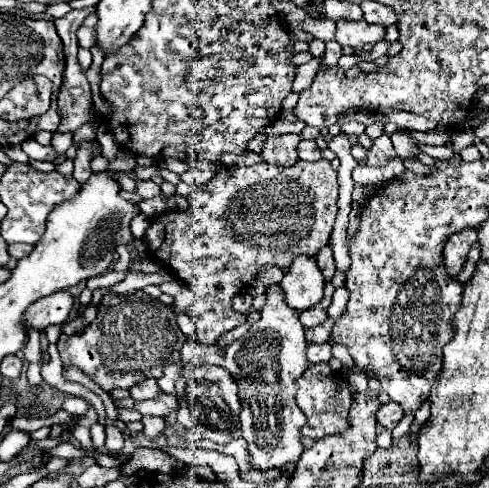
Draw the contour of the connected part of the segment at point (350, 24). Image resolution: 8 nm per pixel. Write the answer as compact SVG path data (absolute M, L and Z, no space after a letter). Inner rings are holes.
M335 20L337 24L337 32L335 32L335 40L341 46L353 46L353 48L361 48L365 44L375 44L379 40L383 40L385 28L383 26L375 26L375 24L367 24L365 20Z

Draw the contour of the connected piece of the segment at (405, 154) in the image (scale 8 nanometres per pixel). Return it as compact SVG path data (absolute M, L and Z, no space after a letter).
M401 131L401 133L398 133L398 139L391 140L396 156L399 156L401 160L405 160L405 158L415 158L415 154L419 152L410 133Z

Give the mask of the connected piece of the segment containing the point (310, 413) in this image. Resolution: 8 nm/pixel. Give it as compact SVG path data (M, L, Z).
M327 362L321 364L309 364L307 372L299 378L299 390L295 396L297 406L307 416L305 426L301 428L301 436L311 440L321 440L325 436L333 436L349 428L349 410L353 404L353 394L345 386L345 378L339 372L333 372Z

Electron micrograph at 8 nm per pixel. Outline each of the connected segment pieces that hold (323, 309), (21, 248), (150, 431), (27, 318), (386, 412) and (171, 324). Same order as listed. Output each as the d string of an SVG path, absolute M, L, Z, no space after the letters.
M323 298L319 304L315 304L315 308L309 308L307 312L301 314L301 322L305 328L313 328L317 324L321 324L327 318L327 306L329 306L329 298Z
M9 244L9 246L7 246L9 256L15 258L15 260L21 260L21 258L27 256L31 250L33 250L33 246L29 246L29 244Z
M143 416L143 426L145 426L145 434L149 436L149 438L153 438L153 436L157 436L157 434L161 434L163 430L165 430L165 420L163 418L155 418L155 416Z
M65 290L45 296L43 300L31 304L31 308L27 308L27 312L23 316L25 332L29 332L29 328L33 328L37 332L45 332L45 328L51 324L63 324L69 316L73 304L75 304L75 298Z
M393 402L383 404L383 406L379 408L379 412L377 412L377 422L379 422L385 430L393 430L393 428L399 424L401 418L403 418L403 408L399 408L399 404L393 404Z
M143 290L129 292L129 294L105 294L99 304L99 316L85 328L81 336L67 336L61 334L57 340L57 350L61 354L63 366L77 366L81 368L95 384L99 384L105 392L113 388L131 388L147 378L163 376L165 366L175 364L181 358L181 348L187 336L175 322L175 314L169 306L161 304L157 298L147 296Z

